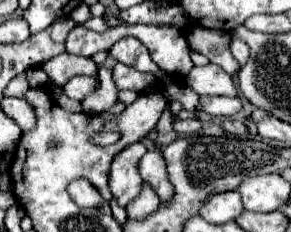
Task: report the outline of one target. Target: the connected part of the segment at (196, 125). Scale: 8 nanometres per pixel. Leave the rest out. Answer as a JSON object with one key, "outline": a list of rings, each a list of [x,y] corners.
{"outline":[[[188,118],[188,120],[174,120],[174,130],[180,134],[196,134],[200,130],[200,120],[198,118]]]}

